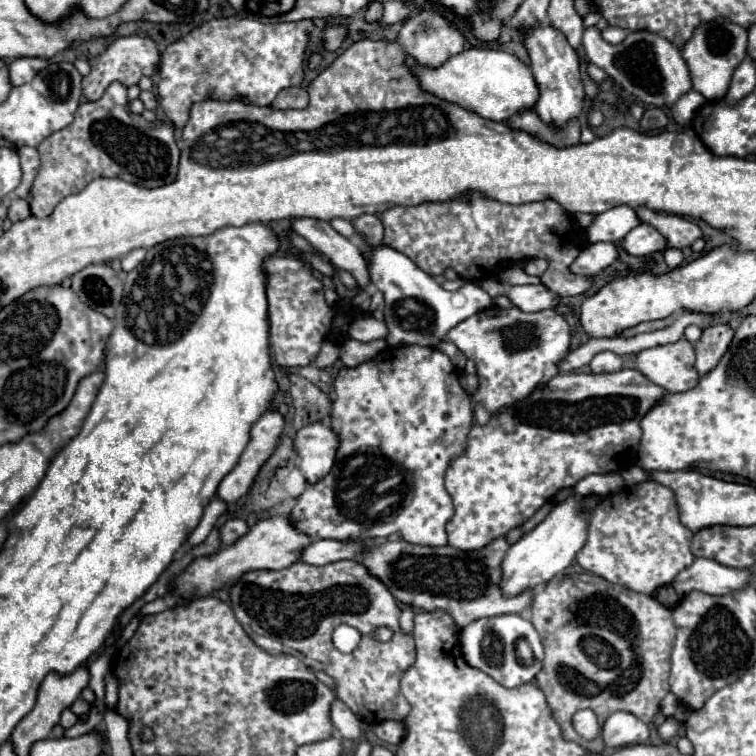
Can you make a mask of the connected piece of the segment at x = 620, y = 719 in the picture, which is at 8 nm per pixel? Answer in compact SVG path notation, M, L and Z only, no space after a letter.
M613 713L601 731L601 737L607 747L625 747L645 743L649 737L647 723L637 723L637 717L631 713Z

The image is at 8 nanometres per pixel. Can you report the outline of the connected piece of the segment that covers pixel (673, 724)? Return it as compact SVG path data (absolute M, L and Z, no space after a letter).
M669 717L669 719L665 719L665 723L657 729L657 733L659 733L659 737L661 737L661 741L663 743L667 743L667 741L671 741L675 735L677 735L677 729L679 729L679 721L675 719L675 717Z

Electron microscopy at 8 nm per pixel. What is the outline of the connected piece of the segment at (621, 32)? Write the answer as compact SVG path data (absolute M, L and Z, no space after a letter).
M609 25L609 27L603 31L603 39L605 39L607 43L613 43L613 45L621 43L621 41L625 39L625 35L627 35L625 29L621 29L621 27L613 27L613 25Z

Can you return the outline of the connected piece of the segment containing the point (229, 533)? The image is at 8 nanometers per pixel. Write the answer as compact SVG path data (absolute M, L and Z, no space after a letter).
M231 519L231 521L227 521L223 527L221 527L221 541L223 541L223 545L231 545L231 543L235 543L239 537L243 537L245 533L247 533L247 523L245 523L245 519Z

